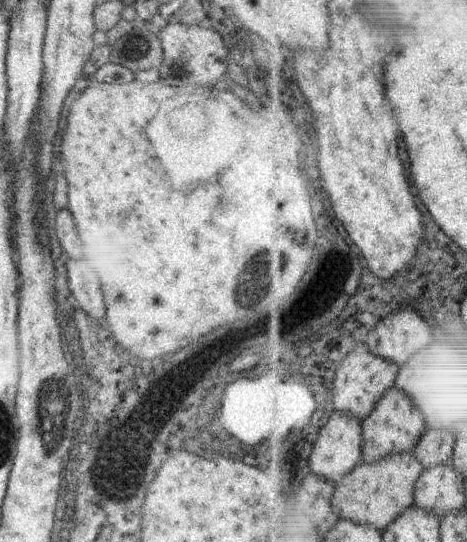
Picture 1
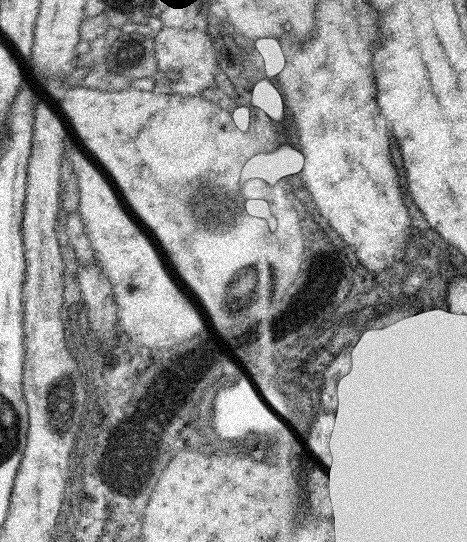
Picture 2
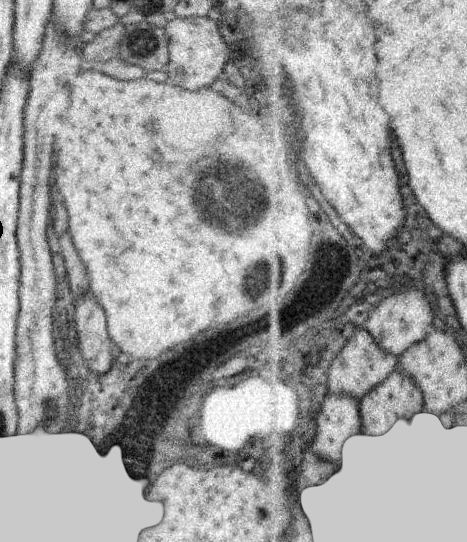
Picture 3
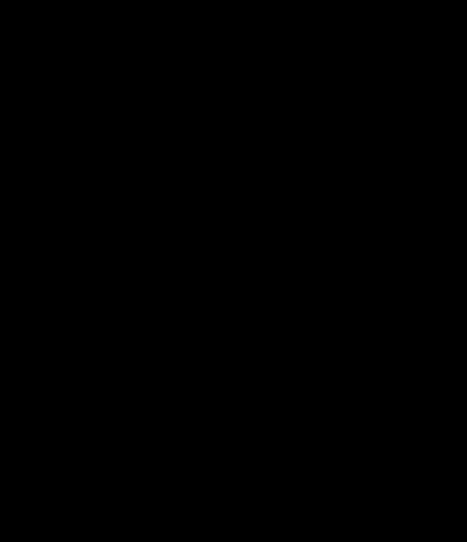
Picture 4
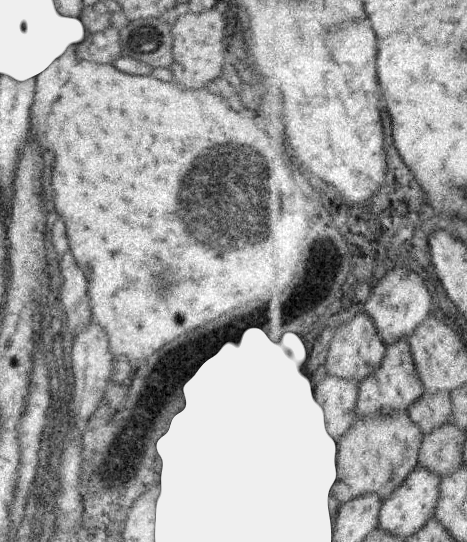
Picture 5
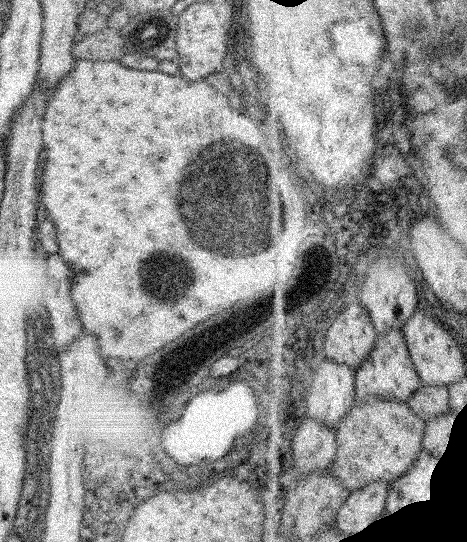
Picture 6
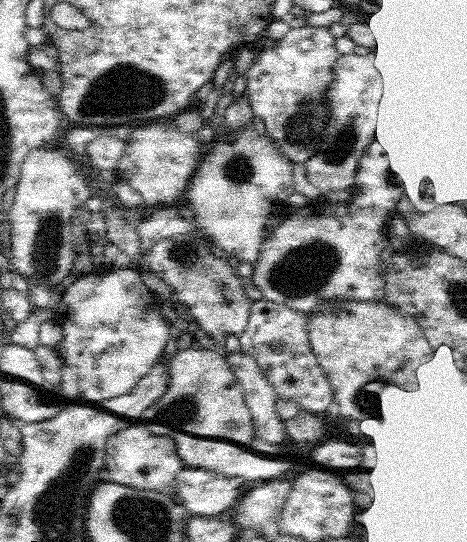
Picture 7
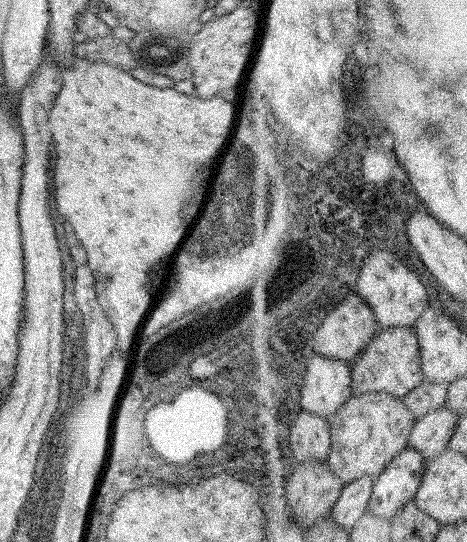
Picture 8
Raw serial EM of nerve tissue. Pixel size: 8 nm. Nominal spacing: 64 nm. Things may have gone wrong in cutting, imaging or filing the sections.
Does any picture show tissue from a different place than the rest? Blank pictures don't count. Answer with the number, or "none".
7

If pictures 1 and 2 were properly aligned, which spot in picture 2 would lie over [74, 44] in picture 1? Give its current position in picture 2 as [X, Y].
[61, 56]

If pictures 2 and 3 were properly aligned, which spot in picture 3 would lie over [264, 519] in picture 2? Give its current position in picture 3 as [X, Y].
[256, 526]

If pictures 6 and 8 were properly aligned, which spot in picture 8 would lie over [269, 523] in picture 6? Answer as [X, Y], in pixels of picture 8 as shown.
[274, 520]

